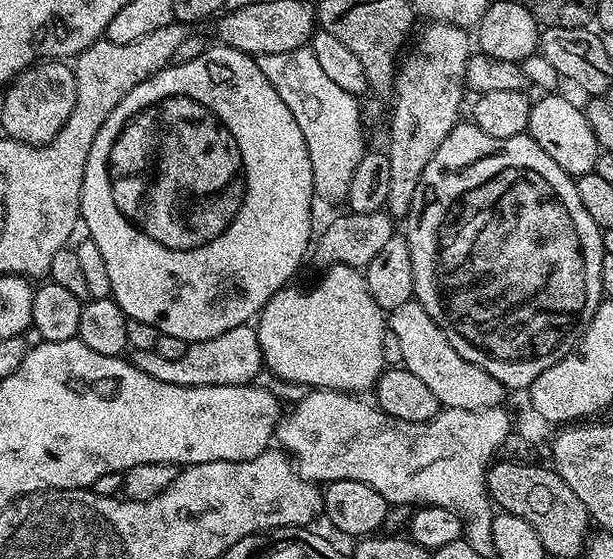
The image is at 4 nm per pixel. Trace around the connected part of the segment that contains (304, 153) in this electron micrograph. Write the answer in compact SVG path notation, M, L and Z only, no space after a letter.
M210 45L207 46L204 53L200 53L200 57L192 57L192 61L184 61L183 63L171 62L170 66L165 67L163 71L158 71L152 77L148 77L148 81L140 81L140 85L136 85L136 89L132 89L132 93L128 93L128 97L124 97L124 101L120 101L120 105L116 105L116 109L112 109L112 113L108 113L108 121L104 121L104 125L100 125L100 133L96 133L96 141L92 141L92 153L88 153L88 165L84 169L80 219L84 227L86 223L87 229L90 230L87 231L88 238L96 241L96 245L104 257L108 268L108 277L112 281L110 294L120 305L126 318L145 321L148 325L155 327L159 335L180 337L184 342L192 344L208 341L212 337L220 337L220 333L228 333L228 329L247 326L261 312L265 303L293 280L290 278L297 273L298 266L301 265L302 258L306 255L306 250L309 247L311 250L312 247L310 210L313 209L314 203L316 204L316 196L314 194L314 178L312 177L312 161L308 157L308 145L304 145L304 133L300 133L300 125L296 125L296 117L292 117L288 105L284 105L284 101L280 101L280 93L276 93L276 89L272 89L272 81L268 81L268 77L264 77L264 73L260 73L260 65L255 56L244 53L240 49Z

